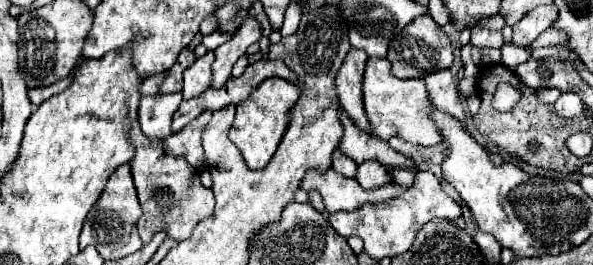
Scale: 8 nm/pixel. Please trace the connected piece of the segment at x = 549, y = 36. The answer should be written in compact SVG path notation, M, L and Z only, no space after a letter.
M549 28L549 30L545 30L545 32L530 45L530 48L533 50L537 48L537 46L553 46L553 44L565 46L565 44L567 44L567 38L565 38L563 32L557 32L557 30Z

